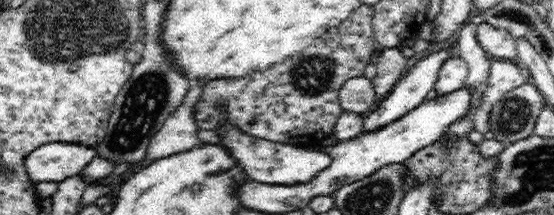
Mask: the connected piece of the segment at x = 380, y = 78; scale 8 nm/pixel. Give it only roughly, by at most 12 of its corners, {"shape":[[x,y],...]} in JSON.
{"shape":[[382,48],[372,79],[379,103],[406,74],[400,48]]}

